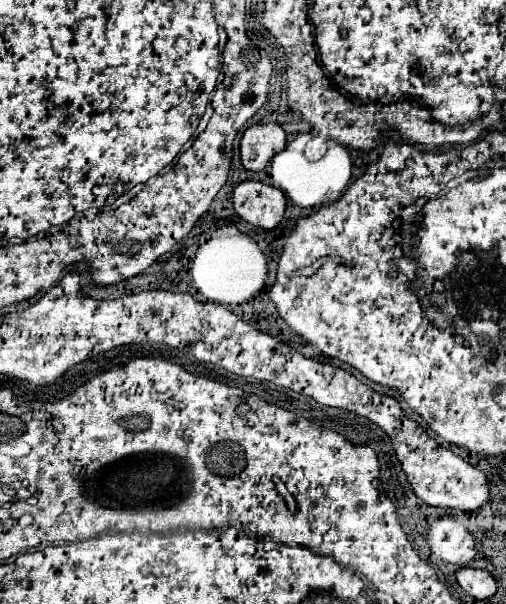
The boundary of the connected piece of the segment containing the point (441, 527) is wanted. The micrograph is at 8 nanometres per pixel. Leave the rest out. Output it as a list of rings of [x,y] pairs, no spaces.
[[[437,518],[427,530],[427,544],[441,560],[467,566],[475,558],[475,542],[467,528],[453,518]]]

